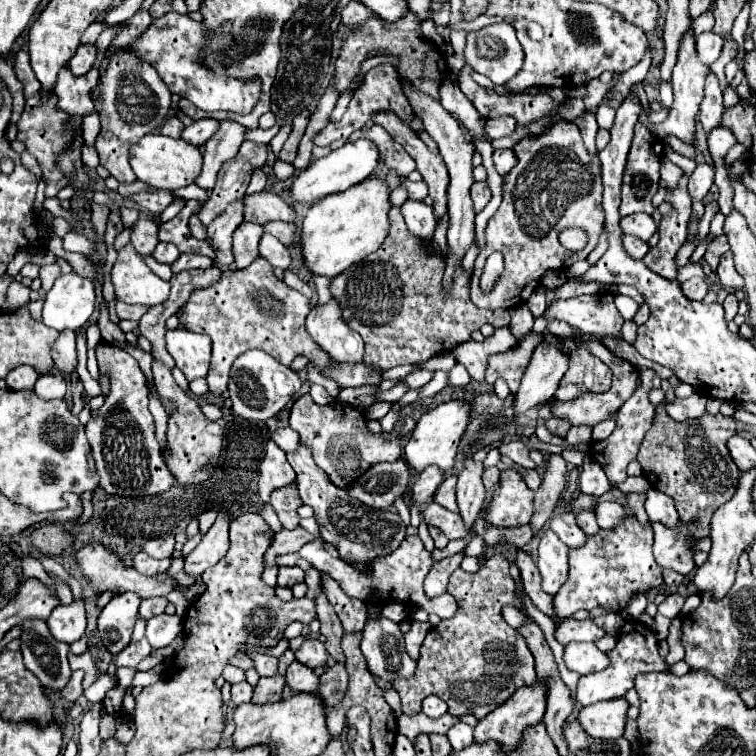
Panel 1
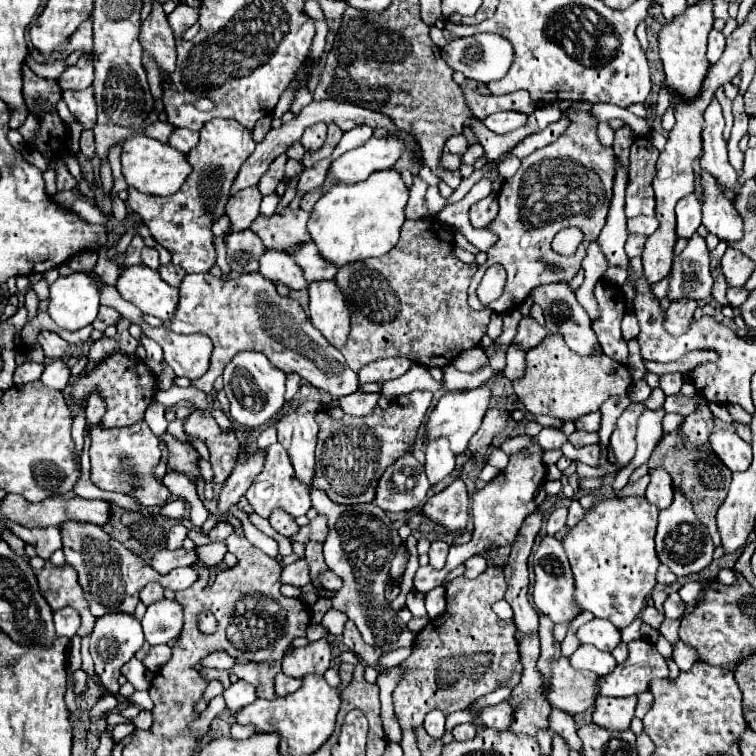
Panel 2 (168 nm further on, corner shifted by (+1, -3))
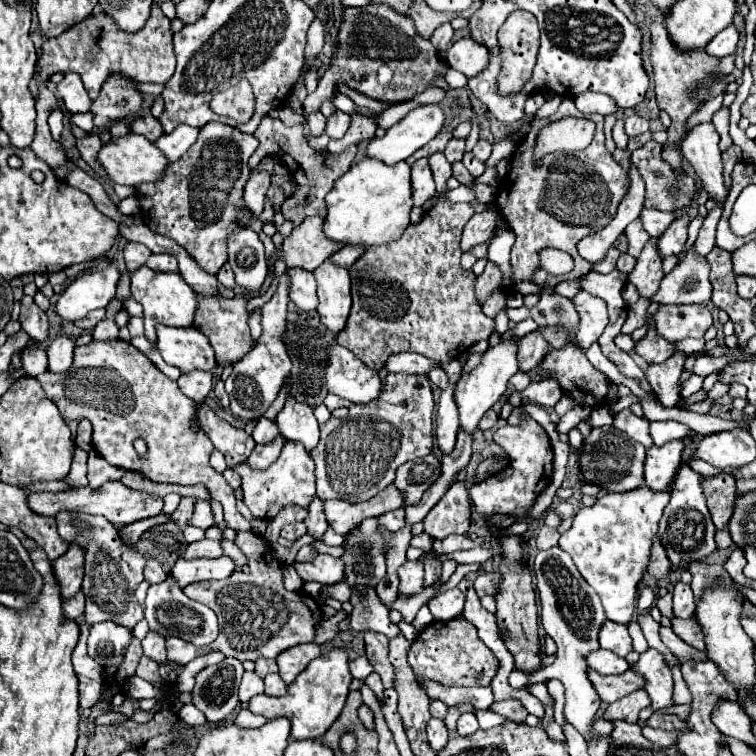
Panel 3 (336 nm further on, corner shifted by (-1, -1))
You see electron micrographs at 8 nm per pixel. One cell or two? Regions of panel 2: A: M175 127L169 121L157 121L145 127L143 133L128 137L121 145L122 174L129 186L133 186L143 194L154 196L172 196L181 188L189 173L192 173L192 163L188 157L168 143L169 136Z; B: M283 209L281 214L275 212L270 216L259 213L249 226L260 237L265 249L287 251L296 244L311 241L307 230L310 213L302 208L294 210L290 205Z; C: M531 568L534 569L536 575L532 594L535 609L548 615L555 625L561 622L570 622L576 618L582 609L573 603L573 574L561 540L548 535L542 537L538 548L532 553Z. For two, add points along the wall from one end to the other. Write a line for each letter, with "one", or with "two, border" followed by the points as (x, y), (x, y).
A: two, border (144, 132), (149, 137), (154, 137), (166, 143)
B: one
C: one

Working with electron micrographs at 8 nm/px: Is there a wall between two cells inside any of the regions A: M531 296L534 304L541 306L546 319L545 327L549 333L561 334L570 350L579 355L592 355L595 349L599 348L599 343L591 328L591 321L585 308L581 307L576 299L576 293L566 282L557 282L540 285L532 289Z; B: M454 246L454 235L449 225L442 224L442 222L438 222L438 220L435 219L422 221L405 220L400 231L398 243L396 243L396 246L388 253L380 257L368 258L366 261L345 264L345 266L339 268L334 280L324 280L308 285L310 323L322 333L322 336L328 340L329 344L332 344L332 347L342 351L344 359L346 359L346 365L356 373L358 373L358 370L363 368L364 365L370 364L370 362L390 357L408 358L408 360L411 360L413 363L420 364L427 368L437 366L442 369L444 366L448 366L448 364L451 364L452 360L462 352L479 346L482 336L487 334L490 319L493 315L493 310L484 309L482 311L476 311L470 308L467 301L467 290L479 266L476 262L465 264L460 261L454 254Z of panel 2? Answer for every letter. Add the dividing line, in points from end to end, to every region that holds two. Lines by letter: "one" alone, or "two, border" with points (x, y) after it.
A: one
B: two, border (334, 280), (335, 285), (343, 296), (350, 321), (348, 339), (341, 349)

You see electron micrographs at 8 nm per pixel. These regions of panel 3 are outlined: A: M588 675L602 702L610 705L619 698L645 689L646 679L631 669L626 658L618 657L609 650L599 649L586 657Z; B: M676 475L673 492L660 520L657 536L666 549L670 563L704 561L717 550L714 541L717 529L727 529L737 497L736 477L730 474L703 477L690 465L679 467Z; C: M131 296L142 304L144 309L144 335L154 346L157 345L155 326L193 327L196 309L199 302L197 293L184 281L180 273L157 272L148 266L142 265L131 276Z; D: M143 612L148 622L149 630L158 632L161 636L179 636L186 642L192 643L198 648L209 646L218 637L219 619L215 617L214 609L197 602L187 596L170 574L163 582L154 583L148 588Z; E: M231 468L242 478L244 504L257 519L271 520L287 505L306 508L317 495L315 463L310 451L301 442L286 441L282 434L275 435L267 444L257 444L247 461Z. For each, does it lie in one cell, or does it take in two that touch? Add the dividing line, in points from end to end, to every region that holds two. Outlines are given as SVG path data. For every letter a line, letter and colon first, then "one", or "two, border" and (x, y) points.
A: two, border (589, 669), (592, 668), (604, 674), (621, 674), (630, 669)
B: two, border (702, 476), (700, 481), (702, 493), (706, 500), (706, 507), (711, 521), (716, 529)
C: one
D: one
E: two, border (287, 441), (282, 446), (279, 455), (263, 469), (249, 465), (247, 461)

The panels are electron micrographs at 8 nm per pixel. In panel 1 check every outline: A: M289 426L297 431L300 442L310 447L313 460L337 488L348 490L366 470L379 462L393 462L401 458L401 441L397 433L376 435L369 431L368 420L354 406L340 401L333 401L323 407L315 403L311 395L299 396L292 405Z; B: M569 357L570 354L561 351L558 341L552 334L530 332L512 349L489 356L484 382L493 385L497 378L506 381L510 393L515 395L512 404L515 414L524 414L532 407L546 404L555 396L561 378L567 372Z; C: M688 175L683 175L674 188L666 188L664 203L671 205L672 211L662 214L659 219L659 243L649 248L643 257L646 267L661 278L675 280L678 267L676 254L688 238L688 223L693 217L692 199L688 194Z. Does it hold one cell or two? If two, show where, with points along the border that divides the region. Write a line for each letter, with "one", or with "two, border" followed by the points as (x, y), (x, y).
A: one
B: two, border (547, 334), (534, 349), (514, 394)
C: one

